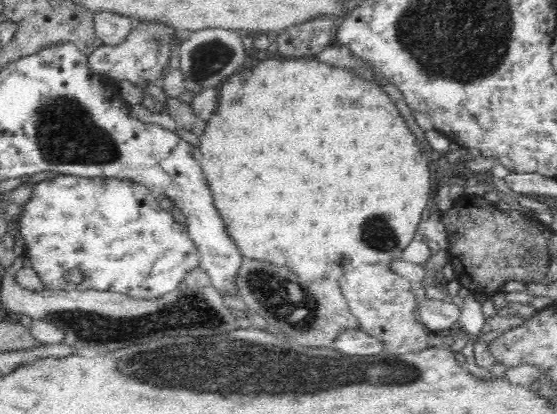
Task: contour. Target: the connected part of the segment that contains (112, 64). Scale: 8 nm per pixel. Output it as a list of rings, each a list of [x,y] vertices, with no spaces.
[[[139,20],[141,25],[137,29],[129,32],[129,35],[117,45],[99,46],[89,55],[89,63],[96,71],[104,73],[115,81],[130,81],[135,86],[147,80],[158,83],[158,78],[163,71],[163,67],[169,65],[171,55],[175,50],[179,51],[181,38],[177,37],[175,29],[157,20]]]

